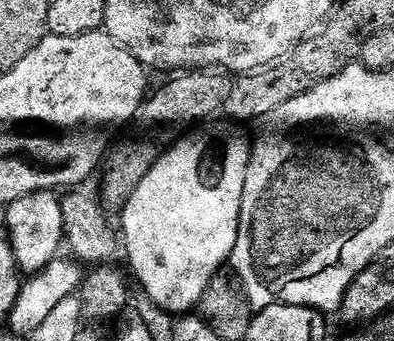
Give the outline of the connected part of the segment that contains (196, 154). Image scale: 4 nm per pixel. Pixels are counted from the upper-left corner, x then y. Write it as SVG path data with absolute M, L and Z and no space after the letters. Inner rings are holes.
M230 130L193 134L183 137L167 149L148 176L140 180L140 188L132 192L132 200L128 200L125 210L120 214L120 218L126 221L124 254L130 257L130 266L139 284L146 289L143 290L145 297L161 309L178 315L193 311L201 303L208 284L229 263L236 248L244 180L252 149L248 138L246 142L244 135L233 134Z

